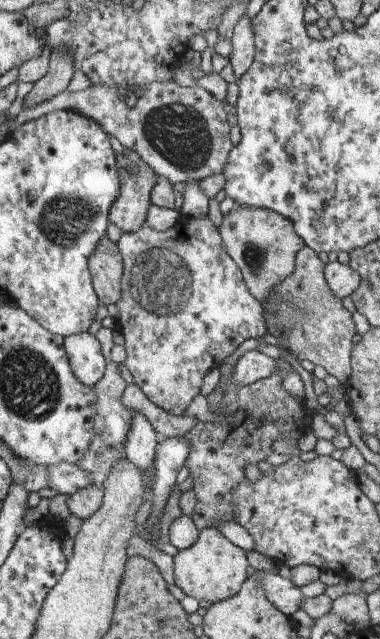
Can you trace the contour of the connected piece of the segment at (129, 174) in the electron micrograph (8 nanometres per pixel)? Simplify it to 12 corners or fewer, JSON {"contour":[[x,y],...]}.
{"contour":[[129,149],[118,154],[121,196],[110,222],[144,225],[160,177]]}

